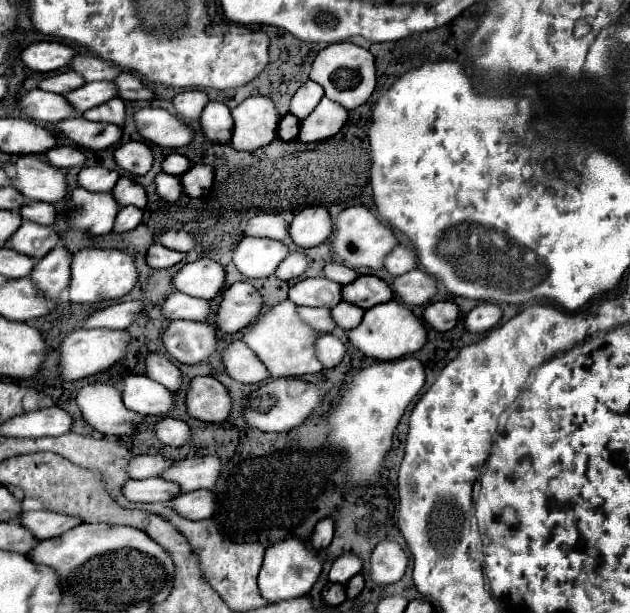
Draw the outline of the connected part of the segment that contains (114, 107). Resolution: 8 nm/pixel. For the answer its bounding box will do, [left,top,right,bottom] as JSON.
[83,97,125,125]

